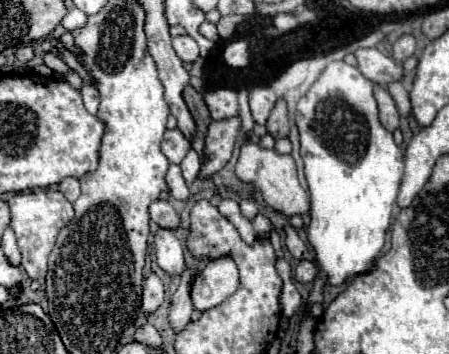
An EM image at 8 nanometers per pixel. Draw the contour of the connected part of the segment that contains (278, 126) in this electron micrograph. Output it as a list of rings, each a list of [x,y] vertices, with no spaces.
[[[278,98],[272,114],[268,116],[266,126],[274,138],[286,138],[288,136],[288,108],[286,108],[286,102],[282,98]]]

